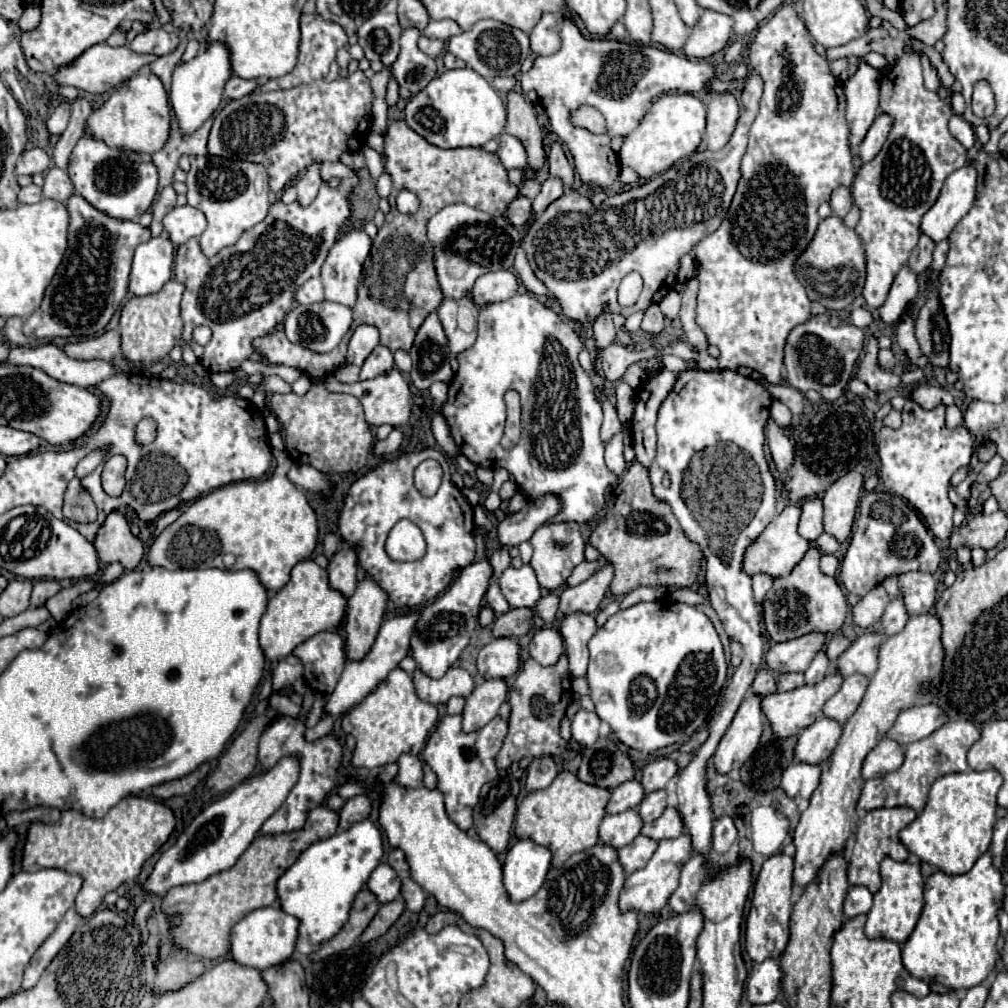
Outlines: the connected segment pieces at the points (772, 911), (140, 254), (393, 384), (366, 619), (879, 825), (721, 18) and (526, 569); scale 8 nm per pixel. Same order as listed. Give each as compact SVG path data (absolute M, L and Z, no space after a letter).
M785 853L771 855L755 881L753 887L753 901L751 901L751 911L745 923L745 947L747 953L753 961L761 963L773 955L775 949L775 959L779 959L787 947L789 941L789 915L791 915L791 893L793 893L793 859L787 857Z
M153 237L151 241L139 245L133 257L129 293L131 295L157 293L171 279L173 259L175 245L169 239Z
M389 369L385 375L379 375L375 379L369 379L369 381L361 381L361 383L353 383L353 385L343 385L339 383L335 377L329 377L325 381L325 387L329 391L335 391L335 393L351 393L355 395L363 409L365 409L365 419L369 425L373 427L379 427L383 423L389 423L393 427L401 427L407 423L409 415L411 415L411 391L409 391L409 383L403 379L403 375L399 373L399 369Z
M369 575L357 583L357 591L349 597L347 607L347 657L361 659L373 645L377 631L383 621L383 613L387 607L385 589L375 583Z
M893 807L893 809L869 811L861 819L861 823L857 827L857 841L853 847L853 855L849 859L849 883L851 885L863 885L871 893L879 891L879 885L881 885L879 865L881 865L881 861L885 857L891 857L895 861L907 861L909 859L909 851L899 841L899 831L903 827L907 827L915 817L917 817L917 813L909 807Z
M705 11L699 23L691 29L685 43L685 55L695 59L707 59L727 47L731 39L733 19L717 11Z
M523 565L521 569L509 567L499 577L499 585L511 607L533 609L541 599L541 587L531 565Z

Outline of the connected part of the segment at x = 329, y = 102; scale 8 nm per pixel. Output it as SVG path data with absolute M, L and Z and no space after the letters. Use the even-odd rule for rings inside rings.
M361 69L351 73L345 79L339 81L325 81L321 77L311 79L309 83L301 83L291 89L279 89L279 91L267 91L267 93L249 93L237 101L225 103L225 107L215 115L213 127L209 133L209 143L207 151L213 157L223 157L223 159L245 159L251 163L261 163L271 181L269 187L273 193L279 193L285 189L285 185L295 179L301 171L305 171L313 163L323 163L323 161L339 161L339 157L345 151L357 151L371 127L371 103L375 95L371 89L369 79Z

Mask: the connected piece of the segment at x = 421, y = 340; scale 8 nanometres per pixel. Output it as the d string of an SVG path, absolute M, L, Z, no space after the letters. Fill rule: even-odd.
M429 313L417 331L415 343L409 351L413 359L411 383L417 391L427 391L435 381L451 381L449 343L437 313Z

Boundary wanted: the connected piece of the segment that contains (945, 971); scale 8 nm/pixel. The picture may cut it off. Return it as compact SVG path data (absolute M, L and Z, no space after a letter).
M987 851L977 859L971 871L963 875L933 873L925 881L925 907L915 931L903 945L905 969L925 983L941 983L947 989L961 991L979 985L995 967L997 939L1001 933L997 913L1003 909L1005 883L993 867Z

